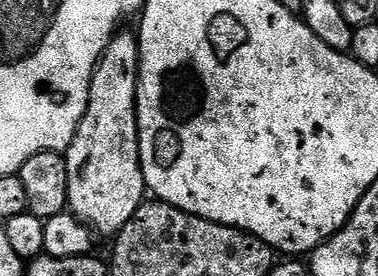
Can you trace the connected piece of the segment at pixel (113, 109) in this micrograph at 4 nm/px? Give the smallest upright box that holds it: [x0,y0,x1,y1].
[63,31,146,234]

